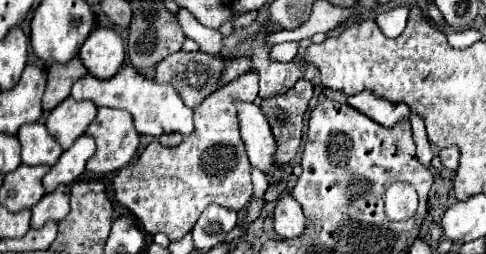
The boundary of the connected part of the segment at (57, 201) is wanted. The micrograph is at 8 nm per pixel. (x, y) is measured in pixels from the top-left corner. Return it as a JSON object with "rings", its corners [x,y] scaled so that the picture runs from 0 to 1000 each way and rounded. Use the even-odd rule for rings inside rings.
{"rings":[[[123,728],[115,752],[91,768],[82,783],[82,799],[74,799],[66,815],[66,862],[62,862],[62,894],[66,902],[82,902],[95,870],[123,870],[136,854],[136,839],[144,831],[140,815],[140,736]]]}

